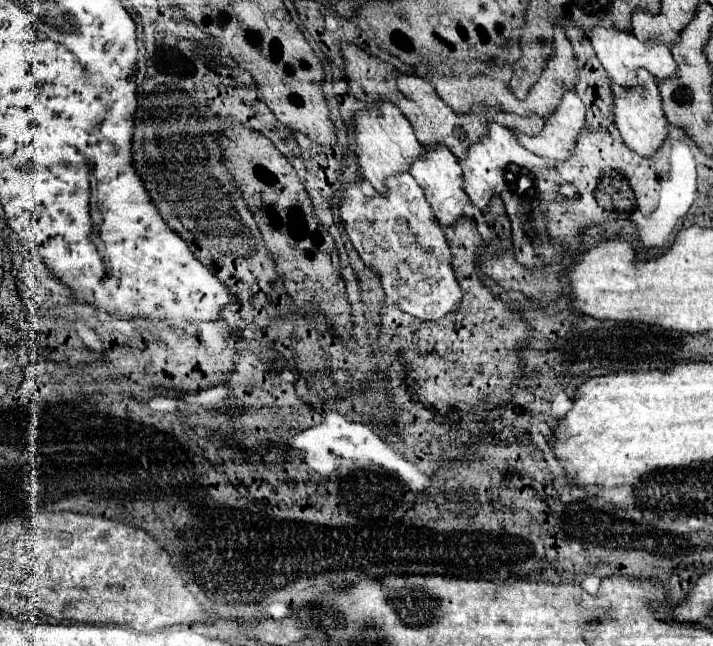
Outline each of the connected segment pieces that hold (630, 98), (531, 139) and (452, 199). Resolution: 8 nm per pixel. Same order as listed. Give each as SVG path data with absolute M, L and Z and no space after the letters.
M637 70L637 86L633 86L633 90L613 86L613 118L623 142L637 154L653 156L655 150L661 146L667 136L667 120L663 116L655 78L647 70Z
M567 90L561 96L557 108L545 118L541 134L529 136L529 134L517 134L517 130L513 134L515 138L519 138L521 146L525 146L533 154L553 160L565 160L583 126L585 126L585 104L581 102L575 90Z
M435 144L435 146L425 146L425 152L421 158L415 158L409 166L411 176L417 180L417 184L423 188L433 214L441 222L441 226L451 226L457 218L461 218L463 204L467 202L467 194L461 186L461 168L457 164L457 158L451 154L451 150L445 144Z

